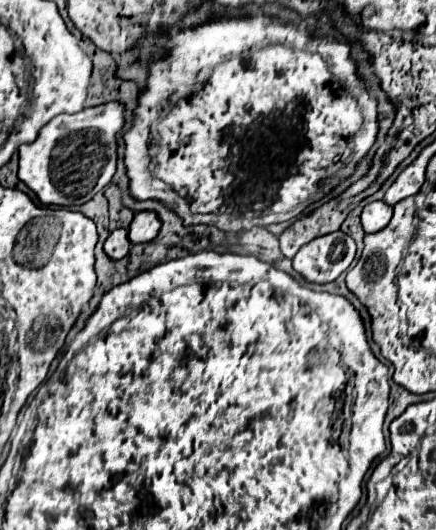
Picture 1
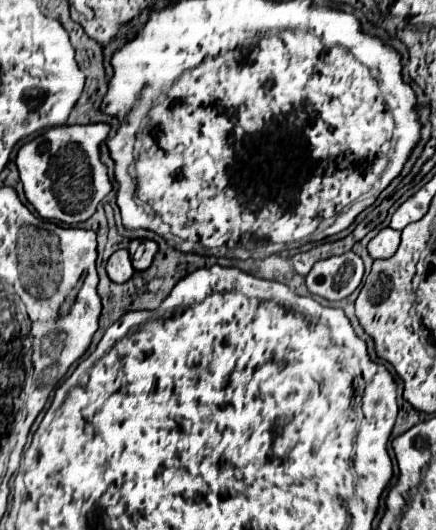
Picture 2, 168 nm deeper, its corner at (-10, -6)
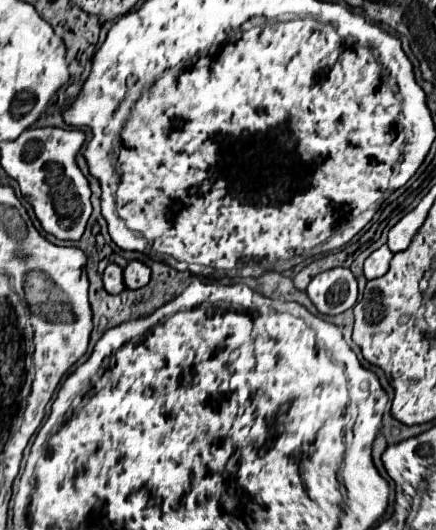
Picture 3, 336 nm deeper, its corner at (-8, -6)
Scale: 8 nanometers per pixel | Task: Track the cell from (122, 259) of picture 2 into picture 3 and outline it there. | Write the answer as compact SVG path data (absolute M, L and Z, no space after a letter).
M109 263L105 273L103 273L103 283L105 283L105 289L113 295L121 293L125 289L125 283L123 283L123 269L117 265L117 263Z

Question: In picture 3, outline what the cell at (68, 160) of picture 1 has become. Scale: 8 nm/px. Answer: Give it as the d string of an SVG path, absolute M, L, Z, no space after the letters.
M33 127L23 131L15 141L1 143L3 169L19 183L21 195L35 209L41 227L59 239L77 241L91 215L91 187L77 165L83 143L85 133L81 129L55 127Z

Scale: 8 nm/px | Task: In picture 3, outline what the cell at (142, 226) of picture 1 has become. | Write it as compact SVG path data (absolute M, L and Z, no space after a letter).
M139 259L129 261L129 265L123 271L123 281L125 281L125 285L129 289L143 287L145 283L149 283L149 277L151 277L151 269L143 261L139 261Z

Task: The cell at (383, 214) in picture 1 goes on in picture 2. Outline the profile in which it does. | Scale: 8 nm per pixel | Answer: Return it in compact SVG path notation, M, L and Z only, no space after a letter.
M387 227L383 231L379 231L379 235L375 239L371 239L369 243L369 255L373 261L377 259L389 259L391 255L395 255L397 247L399 247L399 241L401 241L401 233Z

